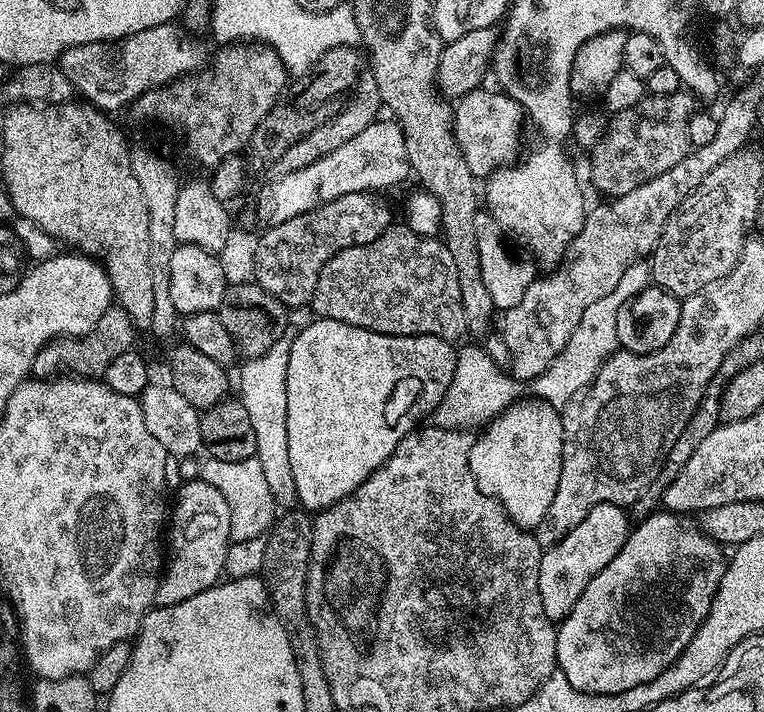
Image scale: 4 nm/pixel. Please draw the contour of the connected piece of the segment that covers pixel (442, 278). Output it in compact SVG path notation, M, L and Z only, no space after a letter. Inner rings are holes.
M389 226L374 242L350 246L318 274L318 286L312 295L311 311L321 320L337 320L350 326L365 328L387 336L433 336L456 342L465 335L462 293L458 290L458 270L454 270L454 258L446 250L443 239L436 236L419 236L407 226Z

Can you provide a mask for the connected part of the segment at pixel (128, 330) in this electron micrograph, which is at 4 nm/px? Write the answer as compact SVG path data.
M113 306L98 318L98 322L85 336L62 336L58 340L52 340L34 358L34 366L31 375L38 380L55 378L61 374L75 374L89 378L103 377L106 366L118 358L118 354L129 351L133 347L132 339L138 335L138 329L132 323L130 314L119 306Z

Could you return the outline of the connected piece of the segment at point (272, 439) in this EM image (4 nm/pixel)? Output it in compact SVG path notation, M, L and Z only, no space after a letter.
M286 334L258 358L247 361L240 372L238 398L250 414L250 426L254 426L256 439L255 457L261 463L263 475L277 505L284 510L297 507L294 474L290 471L290 449L286 447L286 366L290 363L292 336Z

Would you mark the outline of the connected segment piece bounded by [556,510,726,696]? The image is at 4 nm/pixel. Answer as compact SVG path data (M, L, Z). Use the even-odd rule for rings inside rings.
M657 510L643 517L637 523L640 525L629 531L622 550L618 550L618 554L614 554L614 558L610 558L610 562L606 562L594 578L590 578L586 590L582 590L582 598L574 602L574 610L570 610L566 619L559 621L556 629L556 666L574 690L595 696L613 696L616 692L634 690L634 686L654 682L654 678L658 678L658 674L662 674L679 658L682 650L686 650L690 638L694 638L710 610L726 563L725 549L688 520L691 519L667 510ZM655 584L673 588L676 591L676 605L672 612L658 613L656 625L648 624L643 628L639 618L632 613L632 603Z

